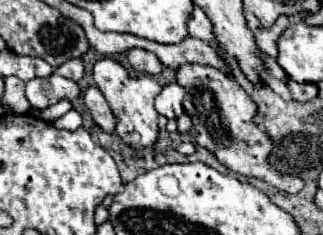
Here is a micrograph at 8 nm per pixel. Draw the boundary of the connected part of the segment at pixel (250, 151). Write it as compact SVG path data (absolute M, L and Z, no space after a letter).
M181 65L177 69L177 83L187 91L183 107L193 119L193 135L197 143L211 149L221 165L239 175L263 179L287 193L303 189L303 181L299 177L283 177L267 163L273 149L271 139L253 123L257 107L233 79L209 65Z

